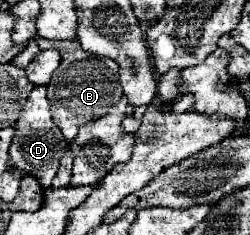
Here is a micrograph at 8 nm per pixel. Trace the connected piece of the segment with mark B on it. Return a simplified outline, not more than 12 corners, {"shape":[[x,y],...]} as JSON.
{"shape":[[38,38],[62,54],[48,84],[56,126],[72,142],[122,98],[118,64],[76,40]]}

